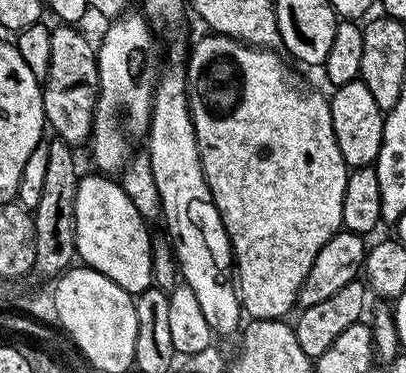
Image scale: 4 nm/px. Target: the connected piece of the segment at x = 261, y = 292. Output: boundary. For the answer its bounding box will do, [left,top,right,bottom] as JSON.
[185,33,348,320]

